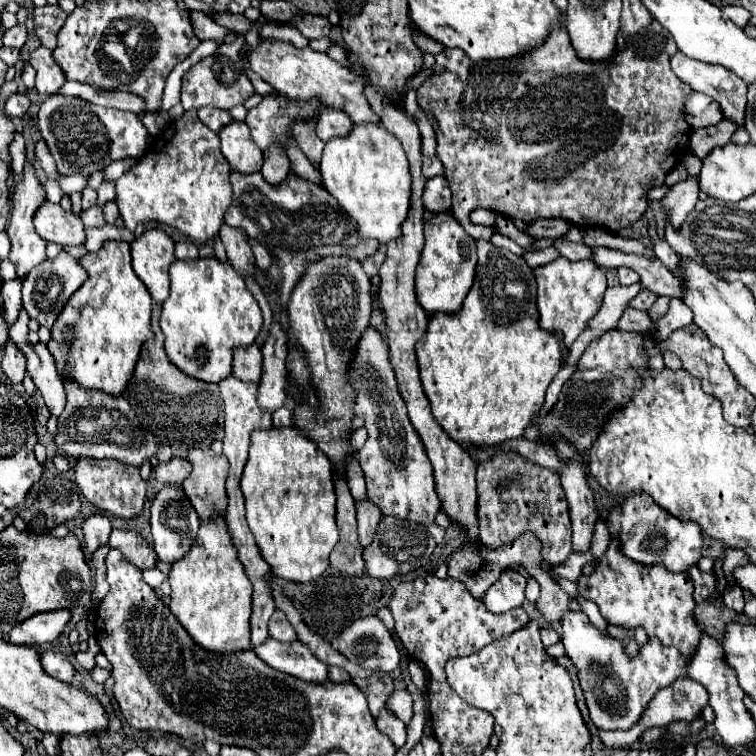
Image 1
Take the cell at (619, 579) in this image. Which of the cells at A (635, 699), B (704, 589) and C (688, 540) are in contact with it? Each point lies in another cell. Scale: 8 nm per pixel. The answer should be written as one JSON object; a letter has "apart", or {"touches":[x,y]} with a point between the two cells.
{"A":{"touches":[670,645]},"B":{"touches":[693,587]},"C":{"touches":[643,562]}}

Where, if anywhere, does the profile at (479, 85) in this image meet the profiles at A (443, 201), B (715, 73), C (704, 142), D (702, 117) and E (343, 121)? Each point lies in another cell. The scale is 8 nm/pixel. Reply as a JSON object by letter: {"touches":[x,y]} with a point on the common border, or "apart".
{"A":{"touches":[446,181]},"B":{"touches":[676,75]},"C":{"touches":[689,138]},"D":{"touches":[682,111]},"E":"apart"}

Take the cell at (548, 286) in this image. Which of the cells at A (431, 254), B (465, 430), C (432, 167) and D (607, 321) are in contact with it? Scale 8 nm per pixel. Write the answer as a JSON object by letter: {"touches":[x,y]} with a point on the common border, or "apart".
{"A":"apart","B":{"touches":[536,305]},"C":"apart","D":{"touches":[591,318]}}

